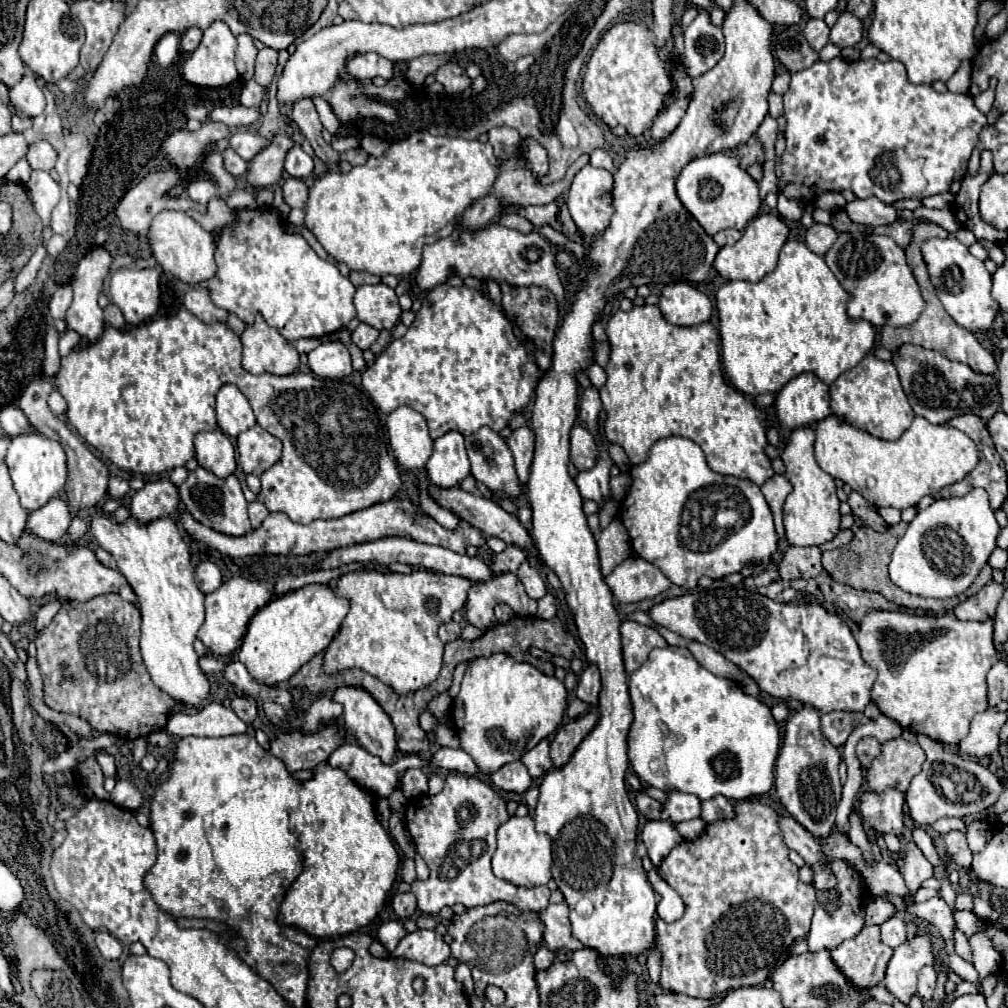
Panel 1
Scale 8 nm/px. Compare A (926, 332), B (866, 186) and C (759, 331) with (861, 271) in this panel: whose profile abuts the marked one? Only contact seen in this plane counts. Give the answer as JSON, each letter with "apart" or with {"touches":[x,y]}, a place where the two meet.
{"A":{"touches":[920,290]},"B":"apart","C":{"touches":[849,293]}}

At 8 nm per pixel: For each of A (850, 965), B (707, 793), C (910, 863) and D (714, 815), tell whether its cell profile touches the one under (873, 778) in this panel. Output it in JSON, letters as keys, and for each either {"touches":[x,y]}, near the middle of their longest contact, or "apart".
{"A":"apart","B":"apart","C":"apart","D":"apart"}

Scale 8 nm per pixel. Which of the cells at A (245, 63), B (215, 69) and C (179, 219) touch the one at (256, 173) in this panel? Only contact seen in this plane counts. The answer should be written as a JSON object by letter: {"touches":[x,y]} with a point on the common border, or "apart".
{"A":"apart","B":"apart","C":"apart"}

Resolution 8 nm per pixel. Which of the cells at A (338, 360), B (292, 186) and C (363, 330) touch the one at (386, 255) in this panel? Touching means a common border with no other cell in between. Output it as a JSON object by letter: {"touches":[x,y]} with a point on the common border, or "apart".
{"A":"apart","B":{"touches":[308,196]},"C":"apart"}

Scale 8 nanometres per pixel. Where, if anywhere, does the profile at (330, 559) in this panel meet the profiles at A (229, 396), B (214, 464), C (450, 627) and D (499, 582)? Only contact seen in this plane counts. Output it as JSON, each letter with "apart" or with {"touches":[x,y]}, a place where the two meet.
{"A":"apart","B":"apart","C":"apart","D":{"touches":[485,580]}}

